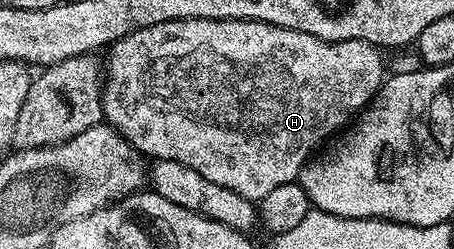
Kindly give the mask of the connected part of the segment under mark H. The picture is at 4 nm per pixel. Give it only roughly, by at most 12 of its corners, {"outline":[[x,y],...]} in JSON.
{"outline":[[181,19],[110,46],[103,116],[256,203],[366,109],[368,41]]}

